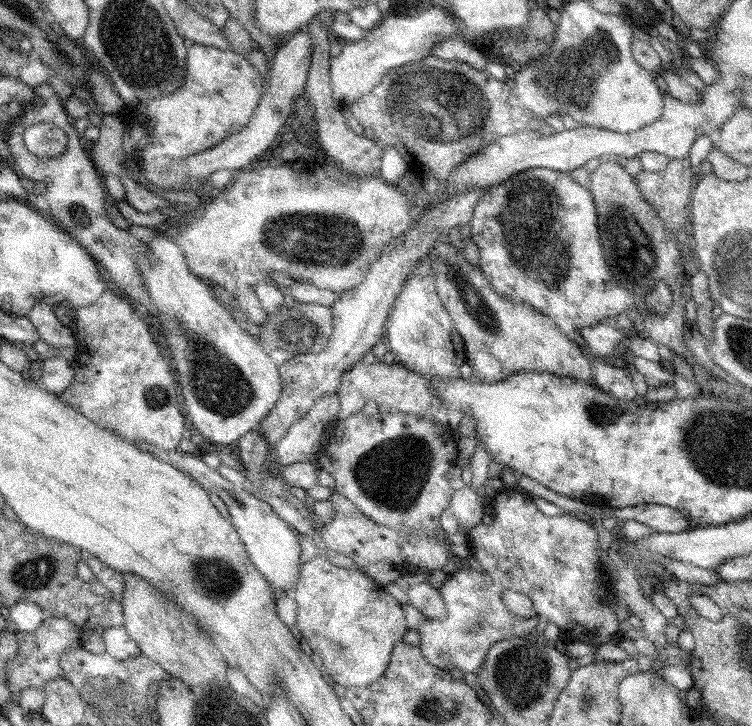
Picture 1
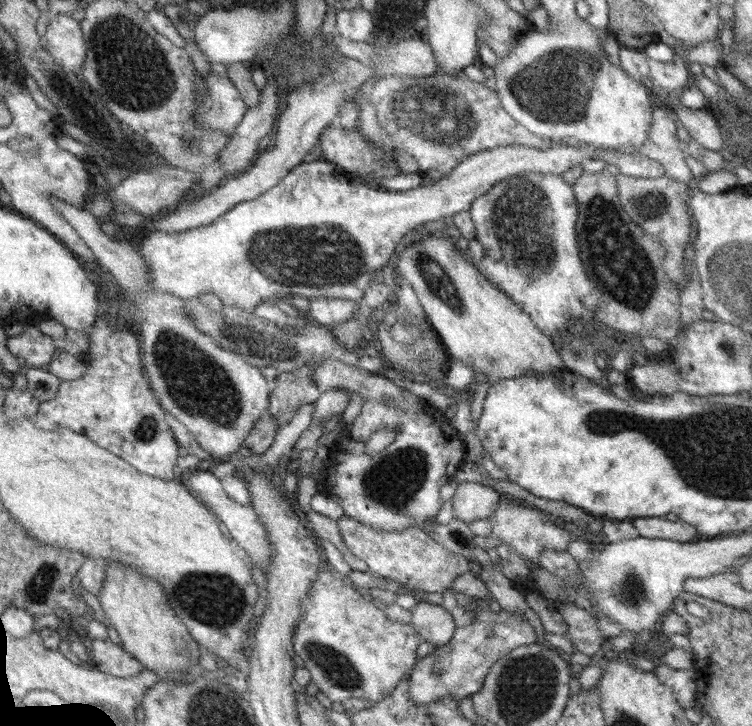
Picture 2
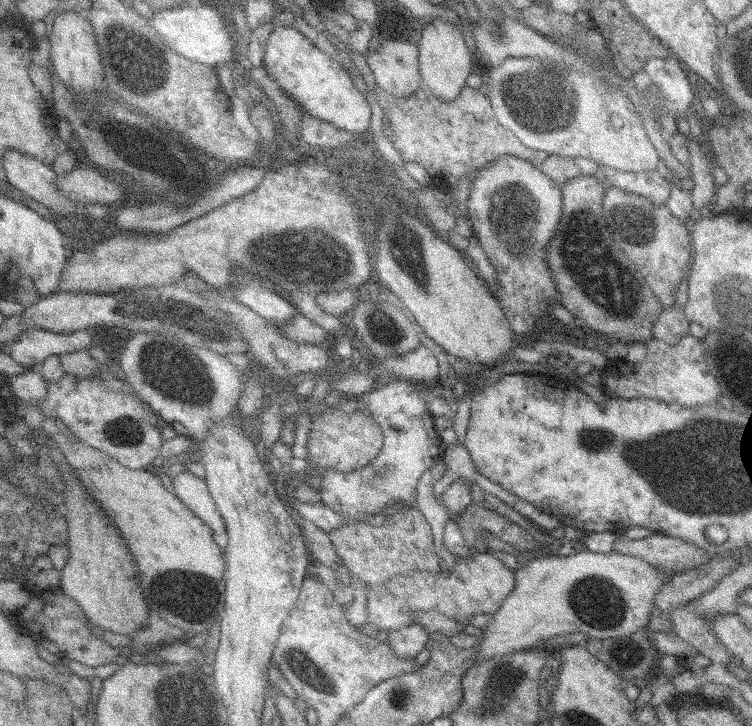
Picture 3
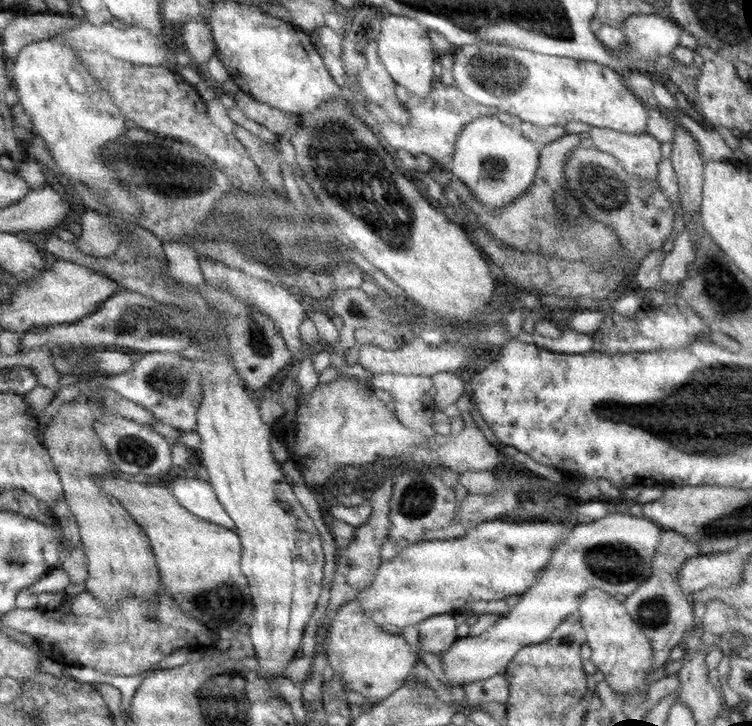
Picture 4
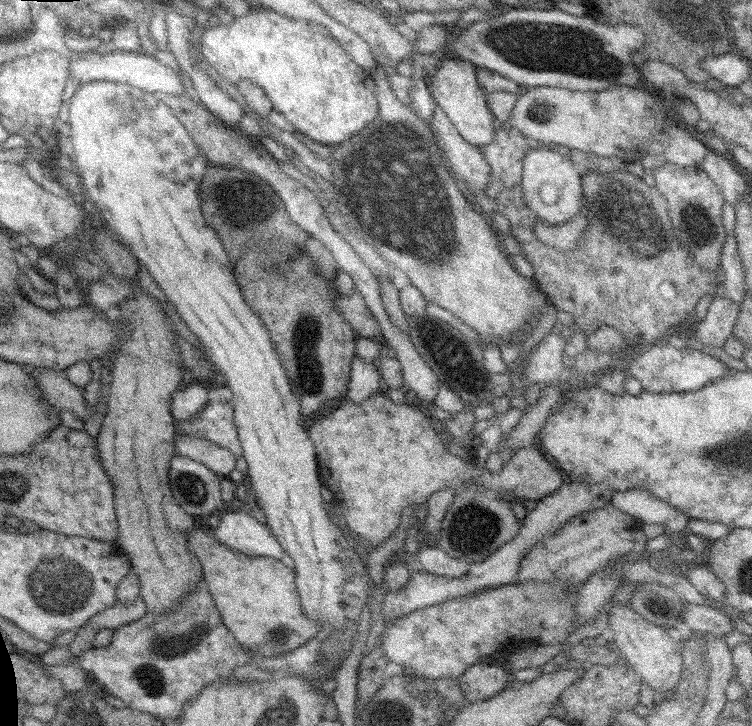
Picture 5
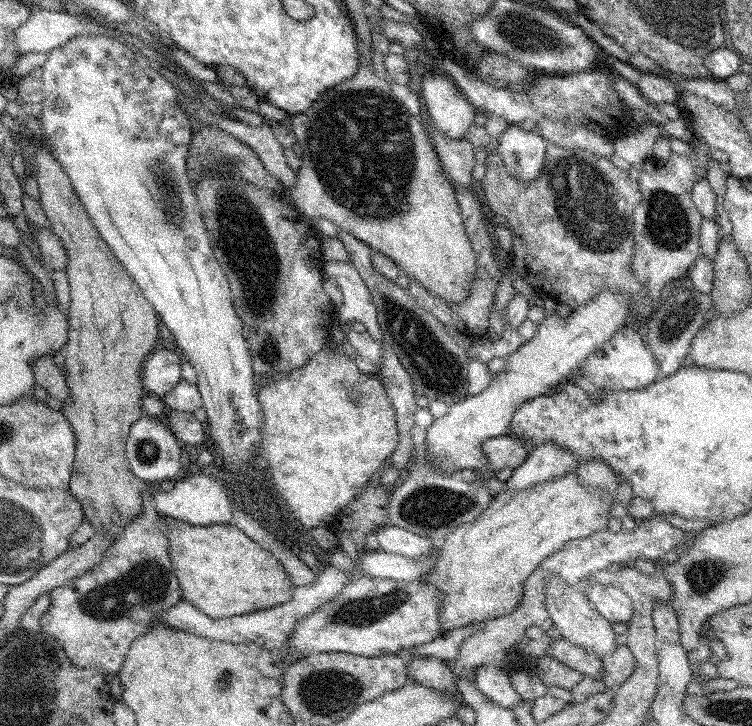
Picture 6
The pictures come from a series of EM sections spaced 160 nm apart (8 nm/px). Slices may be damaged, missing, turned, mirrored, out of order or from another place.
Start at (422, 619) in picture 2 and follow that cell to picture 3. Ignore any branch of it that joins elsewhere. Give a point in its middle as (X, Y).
(408, 642)

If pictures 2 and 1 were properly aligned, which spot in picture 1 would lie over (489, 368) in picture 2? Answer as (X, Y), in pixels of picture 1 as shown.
(496, 358)

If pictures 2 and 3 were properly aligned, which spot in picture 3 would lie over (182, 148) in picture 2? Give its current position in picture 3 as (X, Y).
(177, 139)

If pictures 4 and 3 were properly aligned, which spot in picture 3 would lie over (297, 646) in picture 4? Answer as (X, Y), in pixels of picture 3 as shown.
(264, 651)

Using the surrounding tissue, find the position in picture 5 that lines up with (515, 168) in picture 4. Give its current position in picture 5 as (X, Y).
(570, 206)

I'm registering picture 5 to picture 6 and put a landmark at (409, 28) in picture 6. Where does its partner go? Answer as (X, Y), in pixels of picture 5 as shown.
(428, 50)

